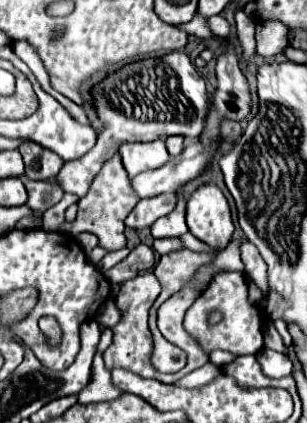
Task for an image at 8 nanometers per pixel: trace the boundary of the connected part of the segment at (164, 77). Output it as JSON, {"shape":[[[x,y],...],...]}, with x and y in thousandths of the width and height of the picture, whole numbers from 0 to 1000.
{"shape":[[[590,121],[550,125],[518,139],[466,139],[407,154],[303,210],[303,234],[316,272],[336,286],[342,305],[322,314],[322,329],[290,362],[238,385],[212,385],[186,414],[199,447],[212,456],[251,461],[257,470],[283,461],[303,418],[322,409],[336,385],[388,357],[394,343],[433,333],[544,329],[550,319],[648,329],[687,253],[668,215],[668,191],[642,173],[616,135]]]}

